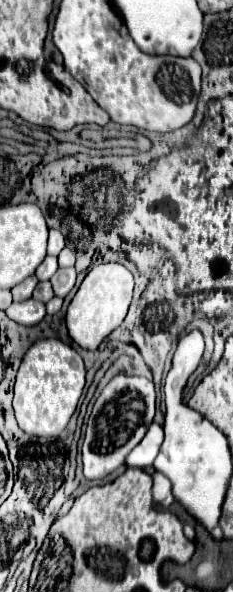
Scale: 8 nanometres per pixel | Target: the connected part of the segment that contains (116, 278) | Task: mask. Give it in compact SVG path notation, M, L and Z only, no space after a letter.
M99 264L89 270L85 280L81 282L77 294L73 296L67 314L65 324L69 330L69 336L85 350L97 350L97 346L107 338L125 318L129 302L133 292L133 276L123 264Z

